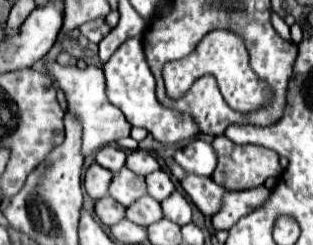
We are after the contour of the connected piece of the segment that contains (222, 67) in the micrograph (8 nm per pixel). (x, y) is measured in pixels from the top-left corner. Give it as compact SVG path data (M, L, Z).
M225 29L209 31L203 41L197 45L197 49L181 59L181 61L171 61L163 69L163 79L165 79L165 89L171 99L181 99L193 85L193 81L201 79L203 75L211 75L217 79L219 91L225 97L225 101L237 109L237 111L257 111L265 105L265 87L259 83L255 73L247 73L247 49L245 41L241 41L241 35Z

